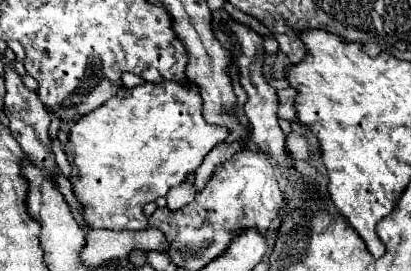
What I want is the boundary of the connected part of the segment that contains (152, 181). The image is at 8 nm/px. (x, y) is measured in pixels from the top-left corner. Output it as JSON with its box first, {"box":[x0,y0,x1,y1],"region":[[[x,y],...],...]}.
{"box":[67,79,231,229],"region":[[[189,79],[185,81],[145,81],[139,87],[123,87],[105,105],[99,105],[91,113],[83,115],[69,131],[67,159],[71,161],[75,173],[71,173],[71,183],[77,199],[83,205],[85,221],[91,229],[145,229],[147,217],[143,215],[143,205],[165,197],[171,187],[181,185],[189,173],[195,173],[203,163],[203,157],[219,143],[225,143],[231,135],[229,129],[219,125],[209,125],[201,111],[203,99],[197,85]]]}

